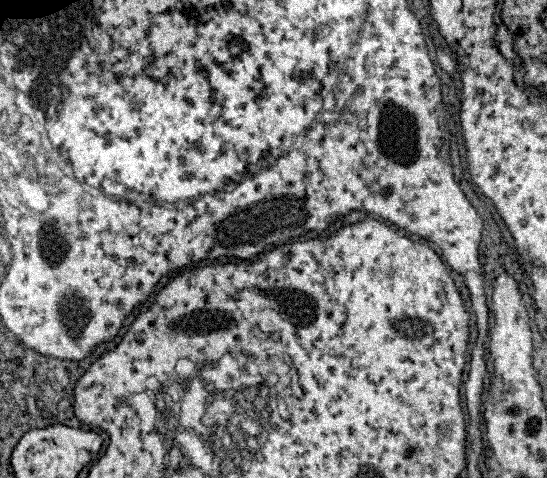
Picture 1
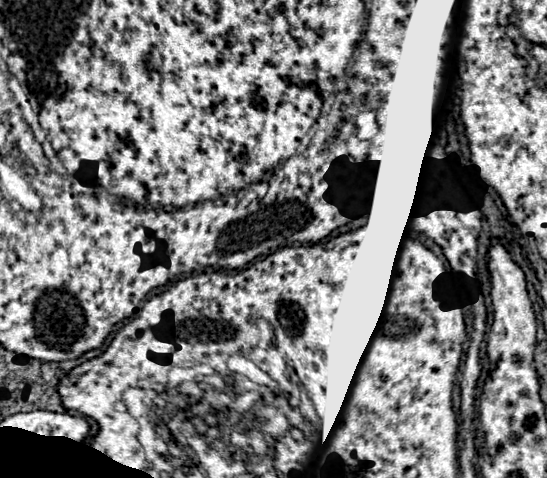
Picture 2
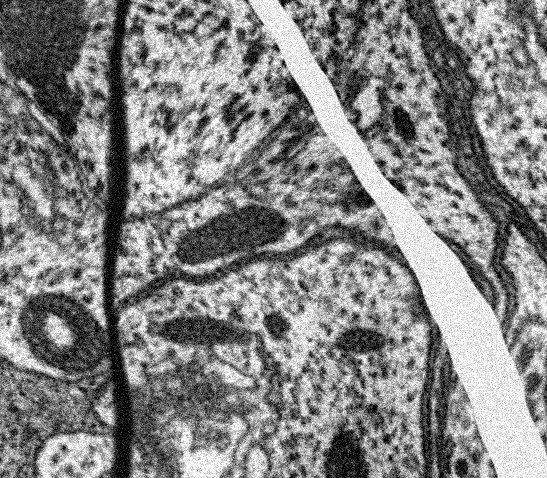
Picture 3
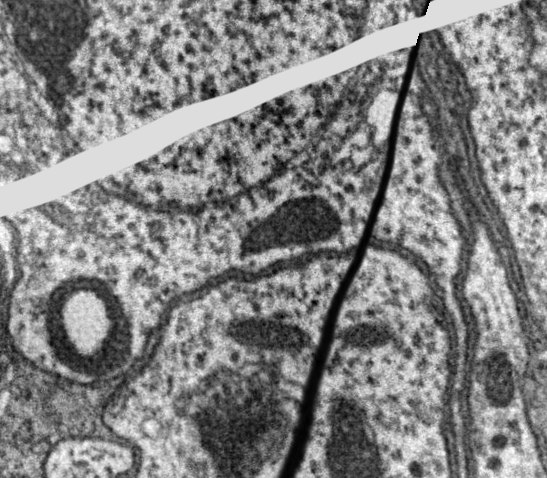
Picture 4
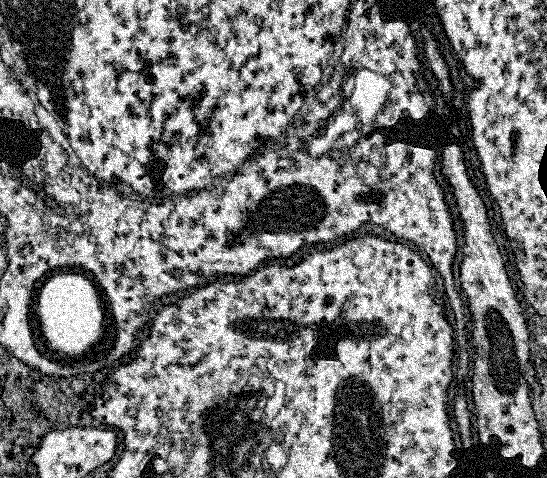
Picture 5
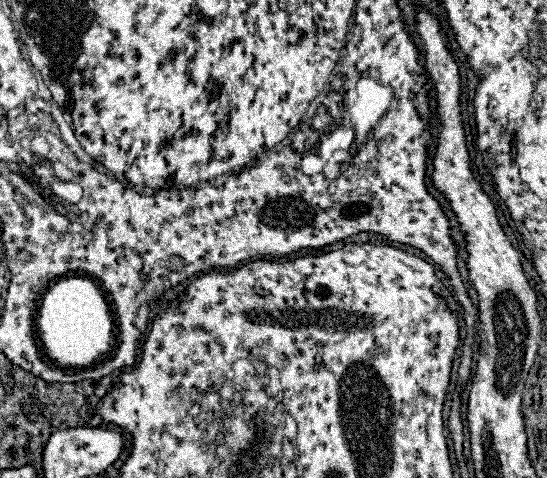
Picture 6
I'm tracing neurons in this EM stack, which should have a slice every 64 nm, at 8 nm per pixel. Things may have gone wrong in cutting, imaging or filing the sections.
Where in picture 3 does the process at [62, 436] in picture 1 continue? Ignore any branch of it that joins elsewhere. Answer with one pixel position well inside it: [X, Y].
[68, 463]

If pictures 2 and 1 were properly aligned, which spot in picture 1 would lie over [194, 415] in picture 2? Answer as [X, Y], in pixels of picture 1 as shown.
[196, 412]

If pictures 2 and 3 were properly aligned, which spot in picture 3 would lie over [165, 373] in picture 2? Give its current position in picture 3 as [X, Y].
[140, 380]

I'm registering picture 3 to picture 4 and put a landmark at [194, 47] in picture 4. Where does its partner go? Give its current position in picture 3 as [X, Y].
[168, 63]

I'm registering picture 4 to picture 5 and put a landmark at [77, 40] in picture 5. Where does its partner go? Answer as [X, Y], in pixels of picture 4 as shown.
[85, 30]

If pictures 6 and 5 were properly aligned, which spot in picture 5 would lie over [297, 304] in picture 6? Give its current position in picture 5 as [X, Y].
[302, 317]

